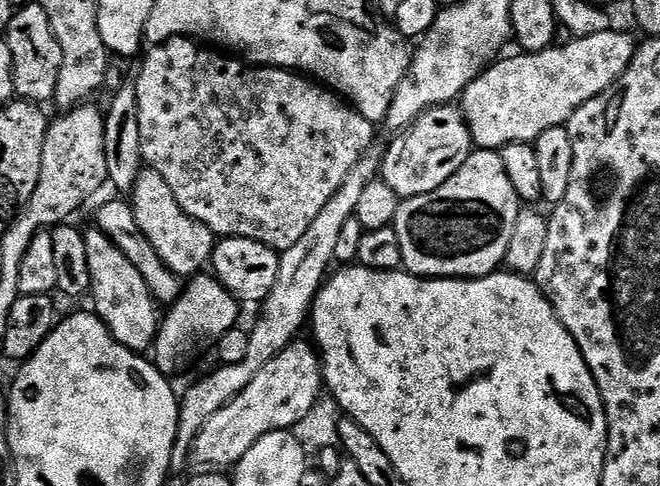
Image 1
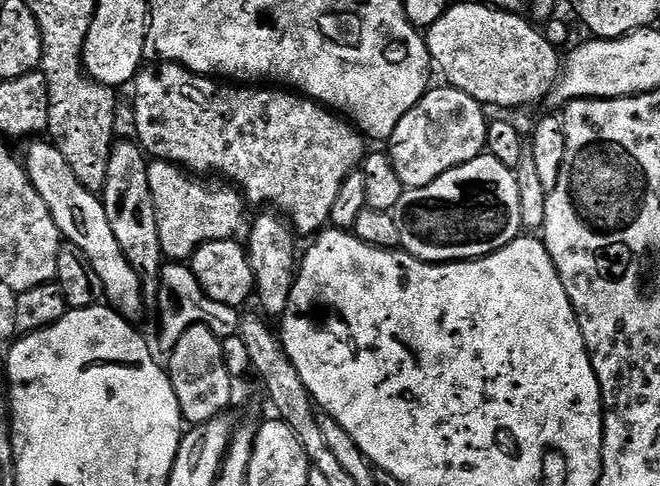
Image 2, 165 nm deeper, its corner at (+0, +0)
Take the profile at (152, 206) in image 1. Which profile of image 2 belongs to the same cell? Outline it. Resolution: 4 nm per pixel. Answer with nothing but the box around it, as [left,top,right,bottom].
[148,159,246,261]

